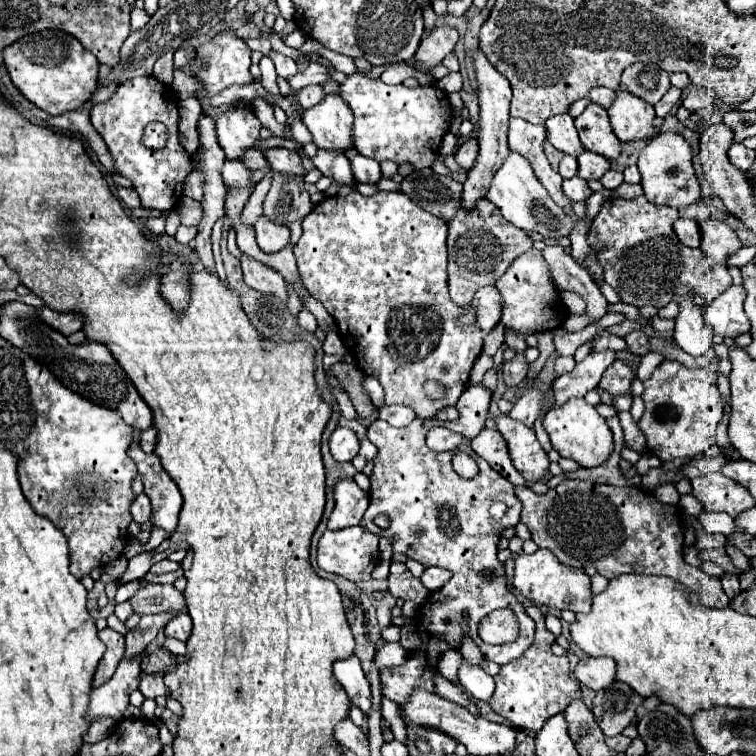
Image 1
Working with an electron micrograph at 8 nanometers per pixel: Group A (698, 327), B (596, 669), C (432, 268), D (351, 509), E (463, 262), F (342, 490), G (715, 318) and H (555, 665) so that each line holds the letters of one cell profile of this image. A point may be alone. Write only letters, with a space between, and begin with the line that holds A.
A
B
C
D F
E
G
H

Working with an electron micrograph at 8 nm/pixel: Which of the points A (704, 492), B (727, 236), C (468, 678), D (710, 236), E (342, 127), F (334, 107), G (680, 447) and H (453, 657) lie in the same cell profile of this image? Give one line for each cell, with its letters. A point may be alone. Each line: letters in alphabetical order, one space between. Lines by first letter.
A
B D
C
E F
G
H

